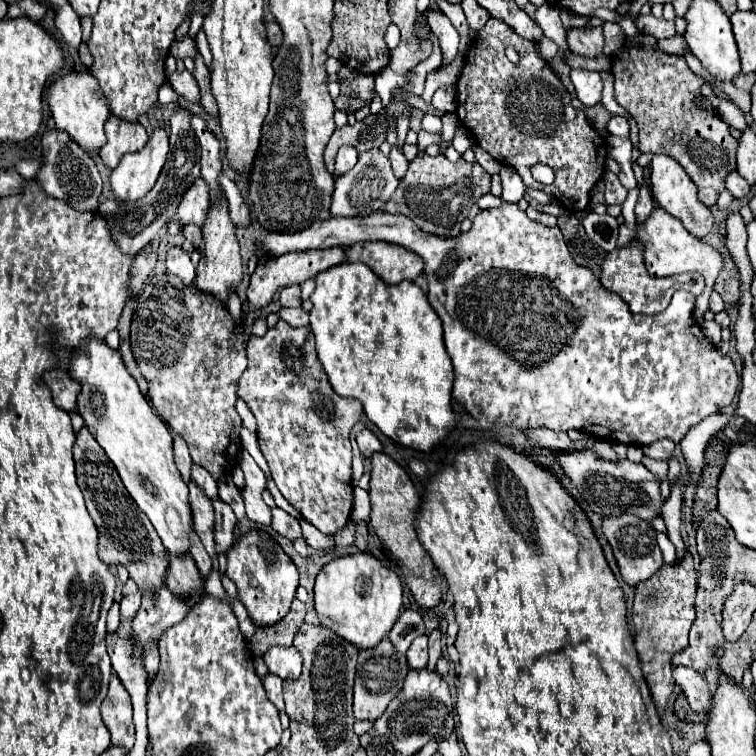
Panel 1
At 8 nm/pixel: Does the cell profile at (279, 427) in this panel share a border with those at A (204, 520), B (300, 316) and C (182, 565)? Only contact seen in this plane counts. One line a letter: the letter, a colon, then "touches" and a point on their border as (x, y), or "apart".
A: apart
B: touches (291, 325)
C: apart

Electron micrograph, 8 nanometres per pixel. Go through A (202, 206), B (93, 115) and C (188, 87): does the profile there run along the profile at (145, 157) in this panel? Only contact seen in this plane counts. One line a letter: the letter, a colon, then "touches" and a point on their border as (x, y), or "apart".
A: apart
B: apart
C: apart

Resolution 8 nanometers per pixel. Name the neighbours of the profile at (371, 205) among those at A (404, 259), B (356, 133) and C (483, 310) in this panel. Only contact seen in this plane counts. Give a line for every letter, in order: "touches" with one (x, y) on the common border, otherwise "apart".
A: apart
B: touches (369, 150)
C: touches (357, 215)

